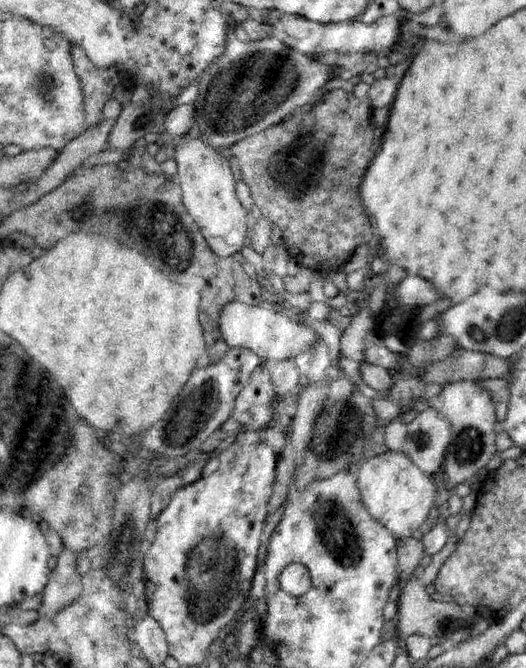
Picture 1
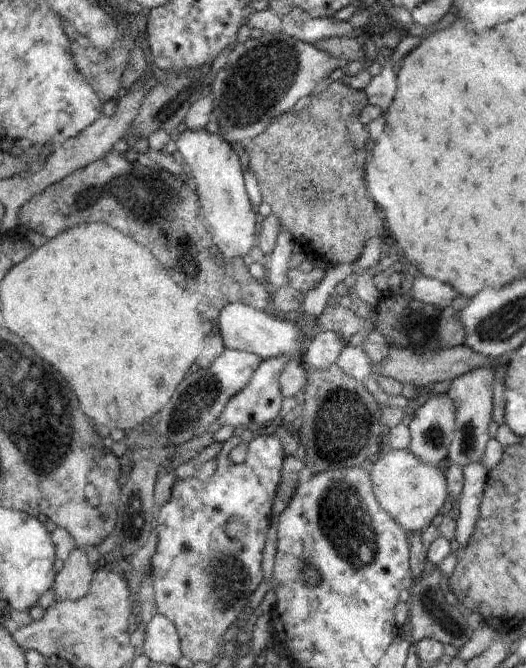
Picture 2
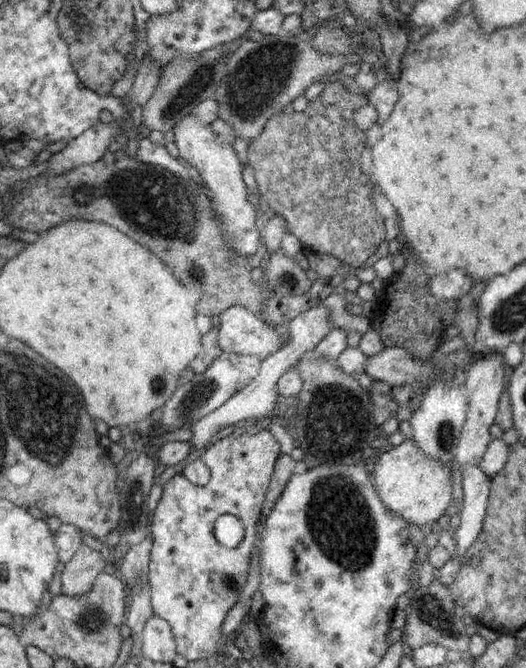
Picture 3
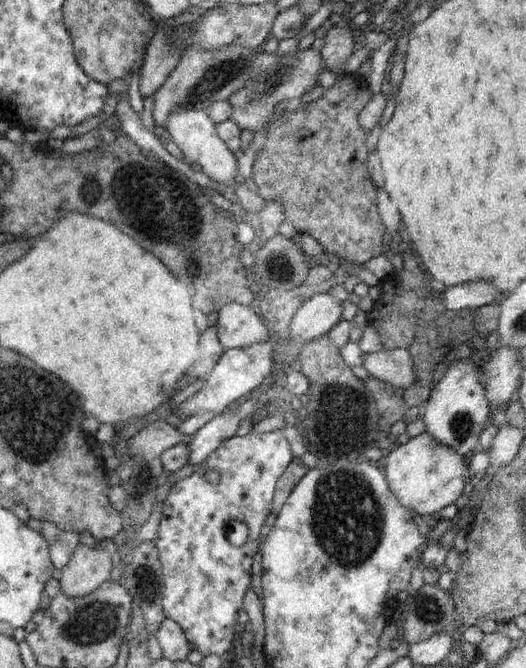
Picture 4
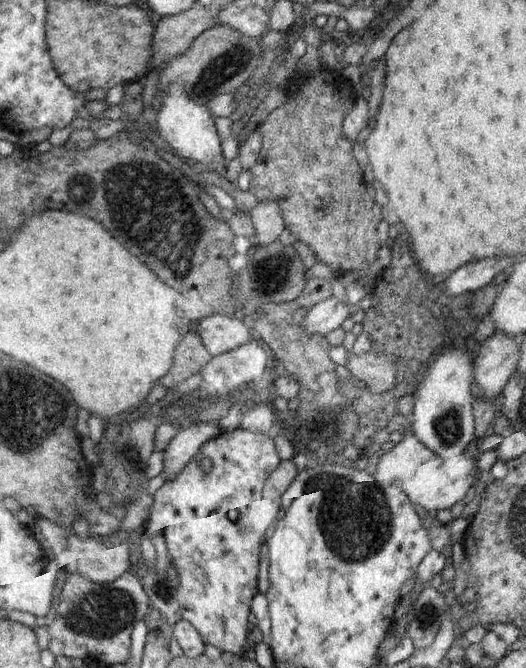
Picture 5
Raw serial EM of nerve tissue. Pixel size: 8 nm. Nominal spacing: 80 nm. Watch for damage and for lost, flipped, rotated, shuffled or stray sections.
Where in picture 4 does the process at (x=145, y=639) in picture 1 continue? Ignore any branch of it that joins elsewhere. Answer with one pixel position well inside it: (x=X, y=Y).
(x=173, y=642)

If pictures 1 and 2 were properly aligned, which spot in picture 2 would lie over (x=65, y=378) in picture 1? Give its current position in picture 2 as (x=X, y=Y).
(x=71, y=376)

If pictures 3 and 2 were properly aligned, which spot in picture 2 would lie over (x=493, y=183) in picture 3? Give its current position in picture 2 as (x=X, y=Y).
(x=488, y=187)

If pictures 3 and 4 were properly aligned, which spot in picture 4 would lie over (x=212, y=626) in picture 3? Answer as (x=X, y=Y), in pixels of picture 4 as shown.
(x=221, y=626)

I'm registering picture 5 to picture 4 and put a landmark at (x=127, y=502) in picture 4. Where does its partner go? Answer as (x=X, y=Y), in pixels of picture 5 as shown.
(x=118, y=501)

